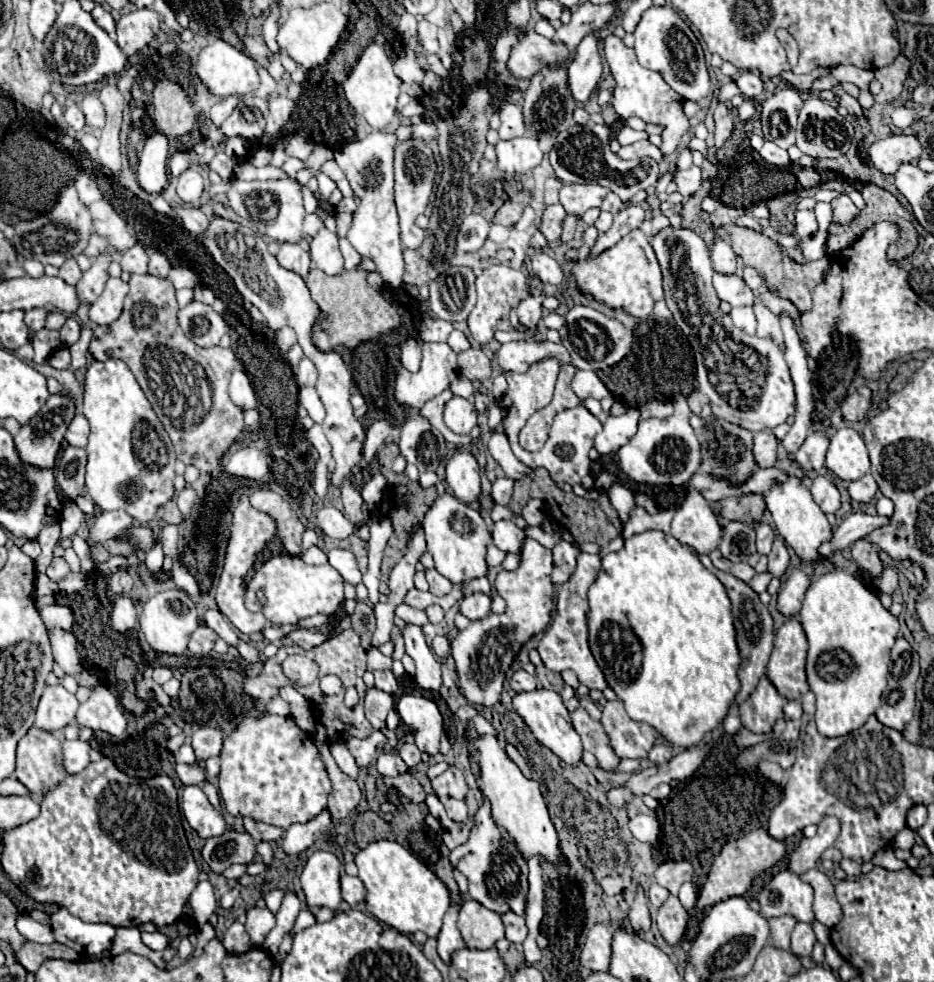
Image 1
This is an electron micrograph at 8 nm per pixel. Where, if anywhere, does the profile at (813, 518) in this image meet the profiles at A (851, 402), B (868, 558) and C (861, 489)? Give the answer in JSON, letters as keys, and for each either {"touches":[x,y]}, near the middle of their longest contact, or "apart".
{"A":"apart","B":"apart","C":"apart"}

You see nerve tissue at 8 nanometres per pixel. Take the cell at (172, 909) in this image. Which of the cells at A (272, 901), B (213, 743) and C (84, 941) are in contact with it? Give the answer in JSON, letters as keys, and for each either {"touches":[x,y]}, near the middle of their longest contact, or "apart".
{"A":"apart","B":"apart","C":{"touches":[85,920]}}

